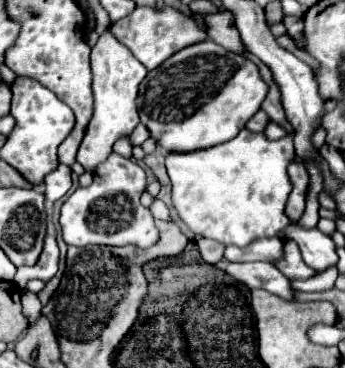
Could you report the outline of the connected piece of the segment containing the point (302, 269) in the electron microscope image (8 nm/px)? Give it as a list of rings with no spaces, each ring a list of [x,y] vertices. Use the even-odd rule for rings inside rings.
[[[292,241],[284,243],[284,259],[282,259],[282,263],[276,263],[276,267],[278,267],[288,279],[310,279],[310,277],[316,275],[316,271],[302,261],[300,249],[298,249],[296,243],[292,243]]]

